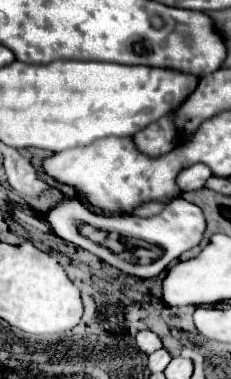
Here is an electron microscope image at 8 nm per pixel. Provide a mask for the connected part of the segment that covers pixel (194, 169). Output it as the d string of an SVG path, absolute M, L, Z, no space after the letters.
M203 163L187 165L177 175L177 187L179 189L199 189L205 185L209 177L211 177L211 169L207 169L207 165Z

